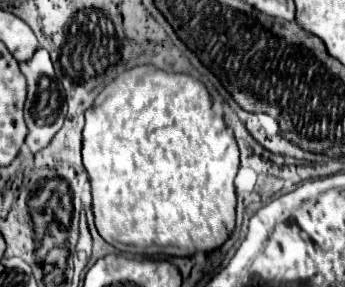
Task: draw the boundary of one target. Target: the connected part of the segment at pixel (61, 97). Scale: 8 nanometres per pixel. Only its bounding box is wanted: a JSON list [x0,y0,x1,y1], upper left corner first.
[20,47,66,151]

